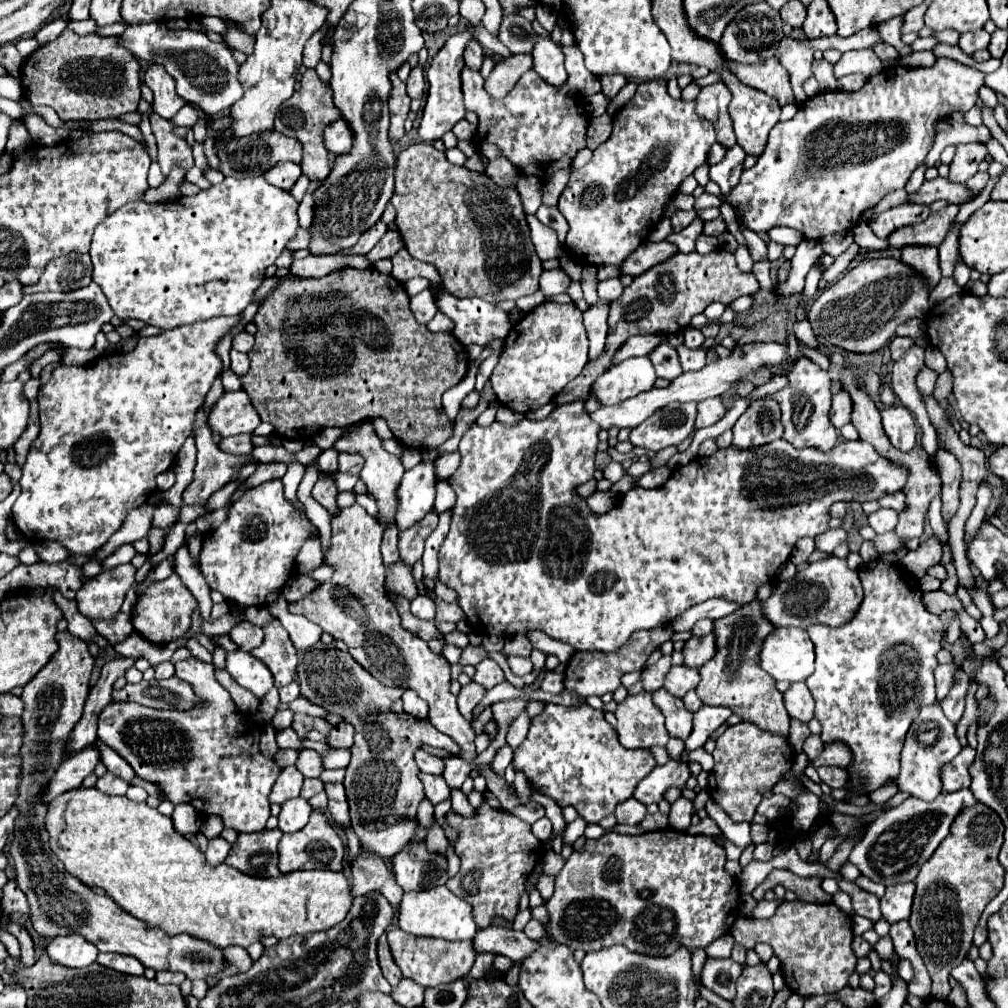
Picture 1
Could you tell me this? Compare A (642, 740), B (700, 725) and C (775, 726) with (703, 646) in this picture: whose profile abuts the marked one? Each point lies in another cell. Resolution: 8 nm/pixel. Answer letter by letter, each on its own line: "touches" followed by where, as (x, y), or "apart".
A: apart
B: apart
C: touches (714, 651)

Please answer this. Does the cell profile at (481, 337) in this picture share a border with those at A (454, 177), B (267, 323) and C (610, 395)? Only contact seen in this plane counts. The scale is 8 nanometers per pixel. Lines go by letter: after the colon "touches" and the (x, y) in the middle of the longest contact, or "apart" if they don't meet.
A: touches (466, 297)
B: touches (458, 341)
C: apart

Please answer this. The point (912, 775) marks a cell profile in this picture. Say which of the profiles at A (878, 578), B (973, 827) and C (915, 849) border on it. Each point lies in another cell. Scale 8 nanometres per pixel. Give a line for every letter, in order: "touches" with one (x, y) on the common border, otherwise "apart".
A: touches (907, 733)
B: apart
C: touches (926, 800)

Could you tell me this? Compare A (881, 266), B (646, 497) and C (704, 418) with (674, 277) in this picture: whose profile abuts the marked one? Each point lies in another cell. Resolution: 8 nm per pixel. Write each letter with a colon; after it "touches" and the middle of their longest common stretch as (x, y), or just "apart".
A: apart
B: touches (572, 401)
C: apart

